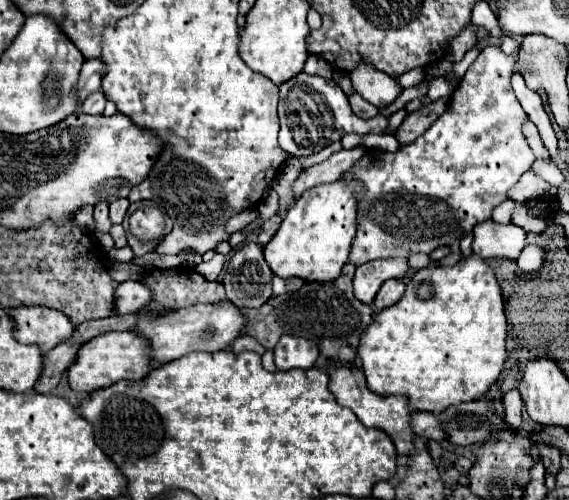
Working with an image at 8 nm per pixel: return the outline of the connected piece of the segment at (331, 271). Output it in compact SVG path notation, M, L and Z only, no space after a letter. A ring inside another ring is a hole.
M338 178L336 182L314 186L314 188L306 190L300 198L296 198L294 204L288 208L288 212L286 212L278 232L264 246L264 258L266 258L268 266L272 268L272 272L282 276L282 278L298 276L298 278L304 278L304 280L320 280L320 282L338 278L342 266L348 262L350 246L352 246L354 236L356 236L356 228L358 228L356 226L356 212L358 212L358 198L356 198L356 194L362 188L364 188L362 182L358 182L356 178L352 178L352 180Z

